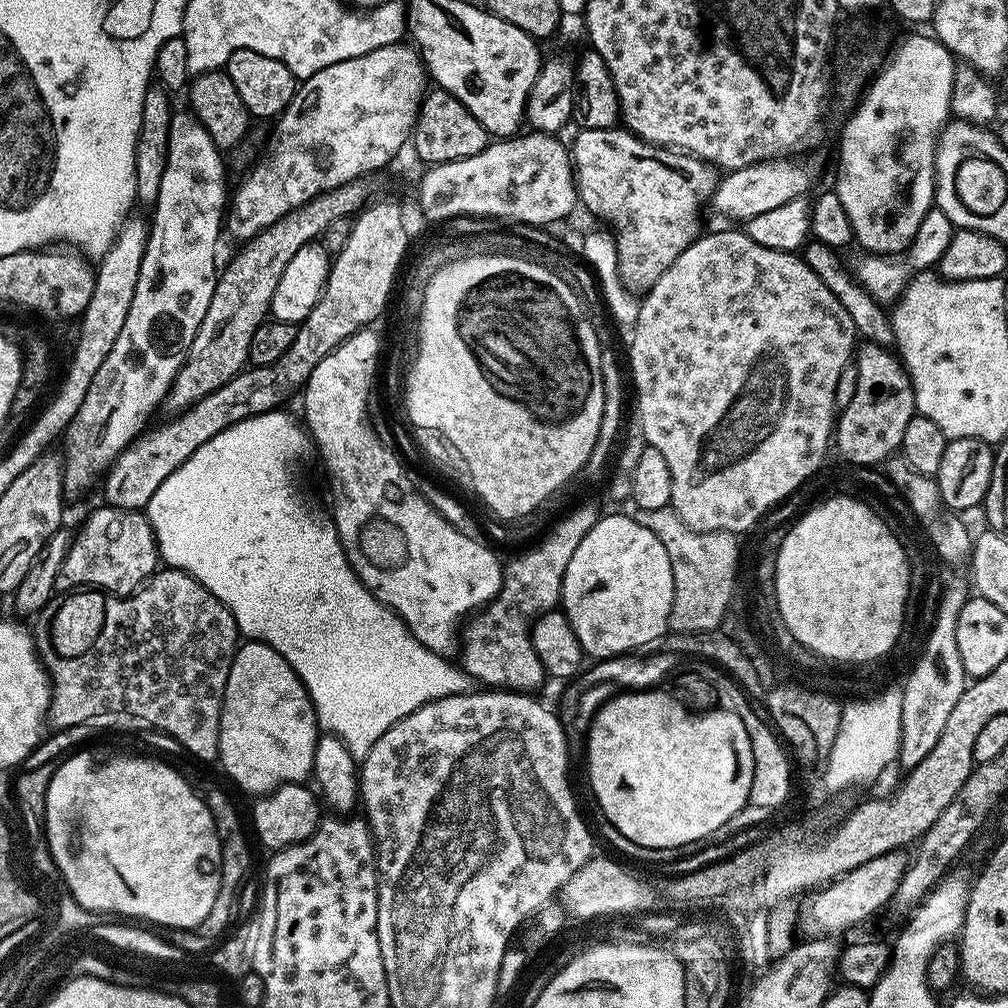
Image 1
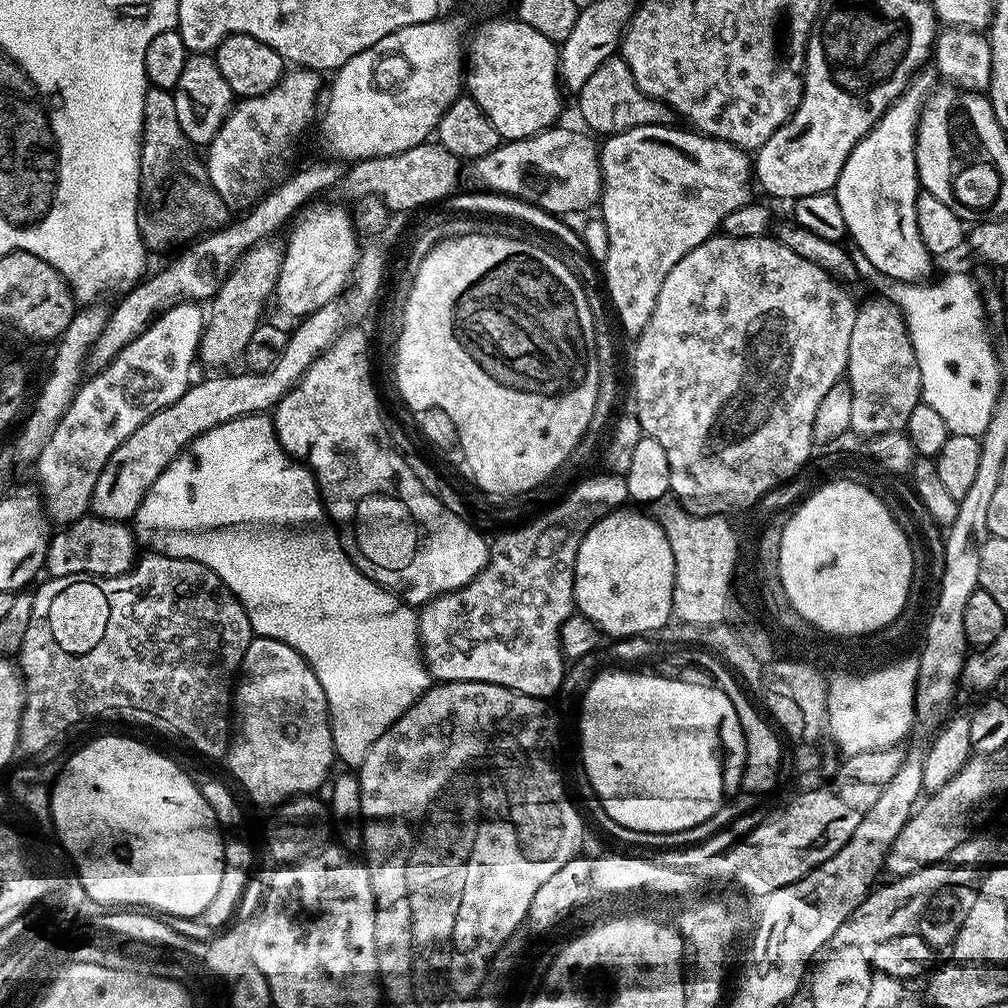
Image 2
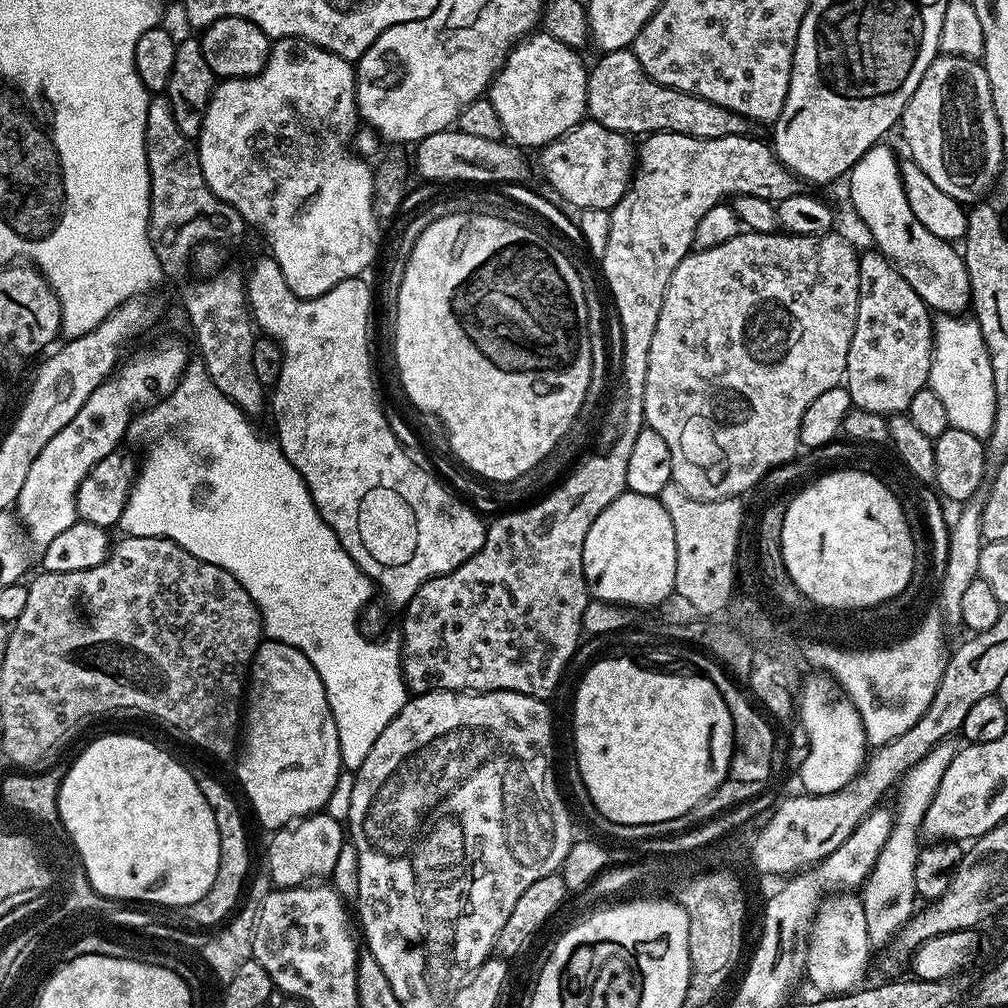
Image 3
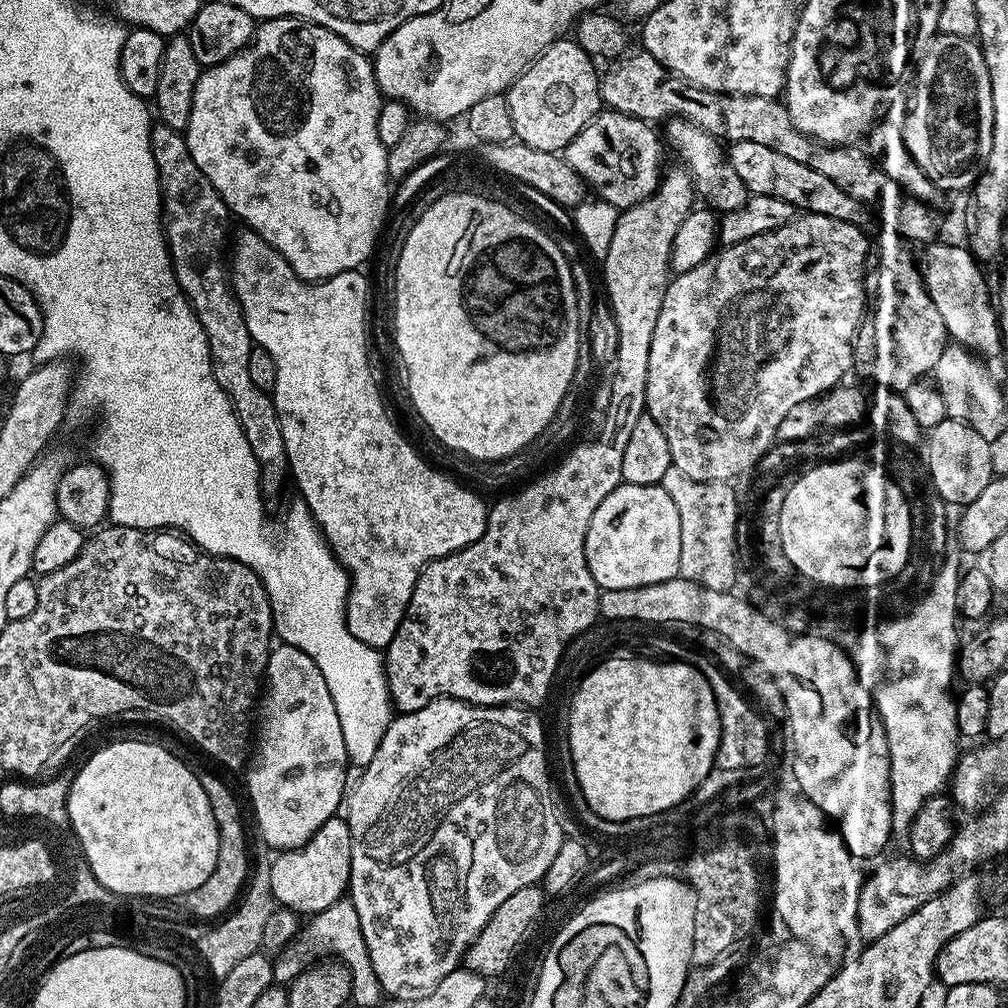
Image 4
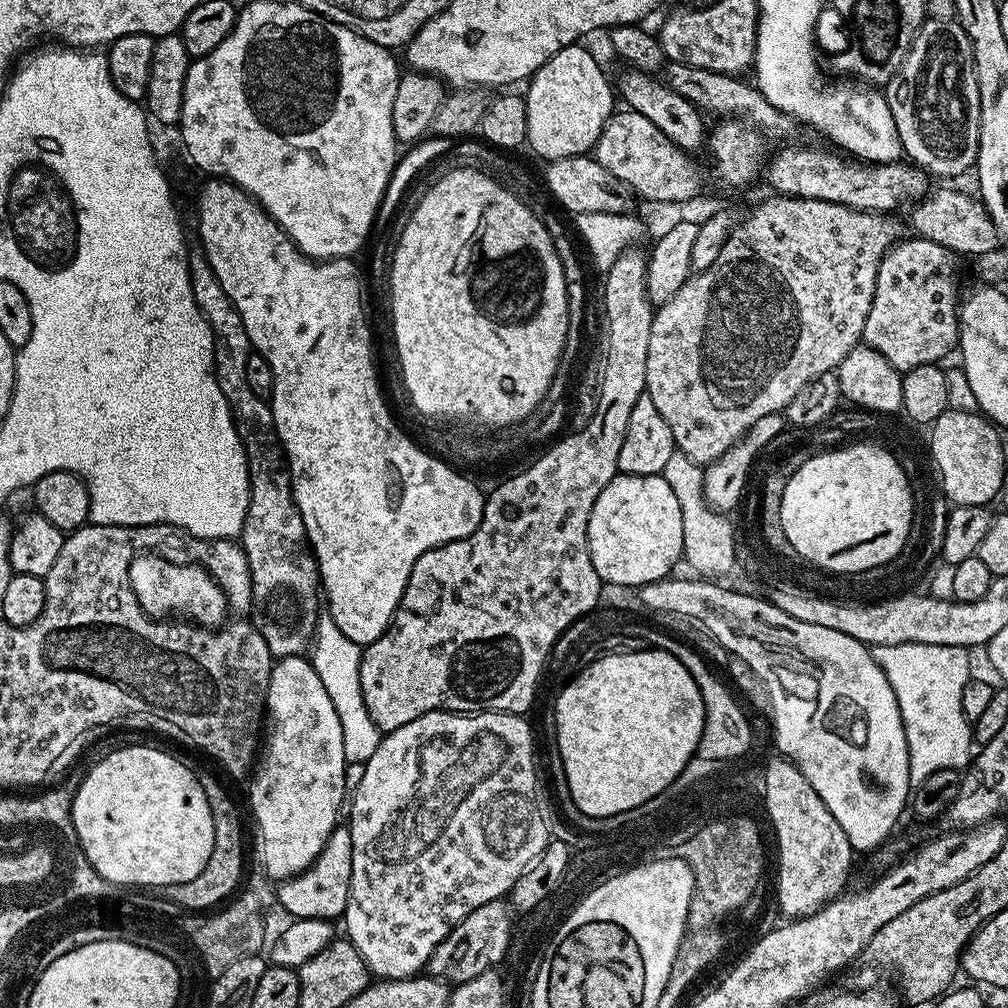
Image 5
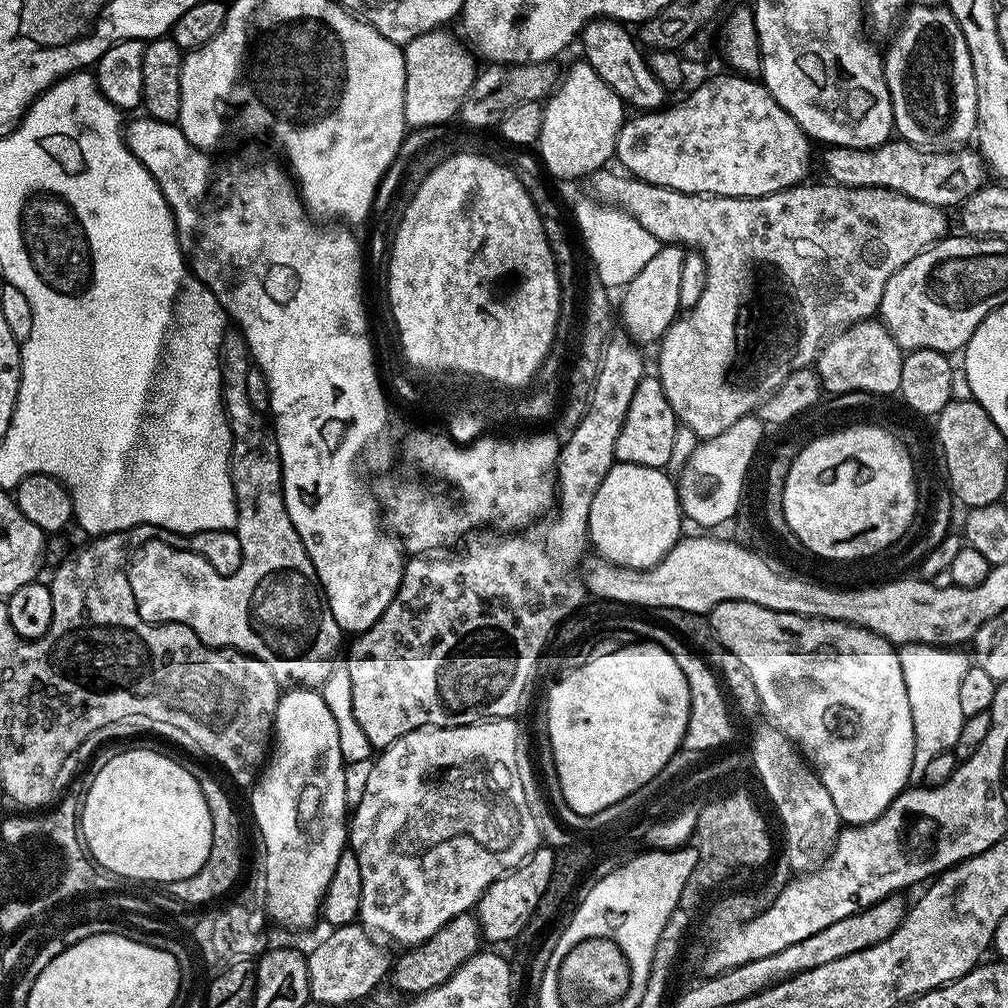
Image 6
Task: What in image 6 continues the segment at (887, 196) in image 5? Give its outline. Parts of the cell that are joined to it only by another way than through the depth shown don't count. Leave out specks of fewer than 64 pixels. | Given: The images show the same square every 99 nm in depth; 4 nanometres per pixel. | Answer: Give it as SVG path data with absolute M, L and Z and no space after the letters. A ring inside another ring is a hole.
M893 138L877 148L838 148L828 146L824 151L824 172L829 181L847 188L889 188L906 194L918 202L933 204L936 208L955 209L970 194L984 187L986 163L979 151L953 150L930 152L914 144Z

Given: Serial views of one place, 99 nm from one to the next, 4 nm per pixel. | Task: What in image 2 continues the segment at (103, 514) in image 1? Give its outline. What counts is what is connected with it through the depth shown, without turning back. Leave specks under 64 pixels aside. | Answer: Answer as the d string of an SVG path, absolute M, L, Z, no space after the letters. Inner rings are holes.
M87 515L81 520L61 527L60 533L53 535L48 541L48 558L46 572L49 577L69 576L70 574L86 574L87 576L121 576L132 571L137 559L138 541L133 529L127 523L118 520L103 520L100 516Z

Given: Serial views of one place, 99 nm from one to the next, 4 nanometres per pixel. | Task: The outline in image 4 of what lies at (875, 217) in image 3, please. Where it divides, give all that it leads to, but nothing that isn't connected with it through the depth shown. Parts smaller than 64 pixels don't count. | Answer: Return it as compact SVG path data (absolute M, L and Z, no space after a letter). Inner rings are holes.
M932 242L924 253L919 253L918 267L924 277L924 285L938 306L938 314L942 314L942 322L946 322L949 337L961 348L981 357L1001 355L1000 322L998 308L994 296L988 293L988 284L984 281L981 261L972 255L963 243L940 244Z

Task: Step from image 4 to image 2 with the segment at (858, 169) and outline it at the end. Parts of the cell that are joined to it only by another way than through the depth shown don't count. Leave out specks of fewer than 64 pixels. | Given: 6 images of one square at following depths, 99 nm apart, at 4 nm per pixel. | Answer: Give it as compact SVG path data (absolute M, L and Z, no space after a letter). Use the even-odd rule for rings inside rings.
M619 55L603 60L598 70L590 74L586 86L582 86L578 94L578 100L580 100L580 116L589 124L587 127L593 133L625 132L647 124L671 125L674 120L674 113L668 105L638 90L638 82L634 82L634 74L630 74L630 66L626 66L626 62Z

